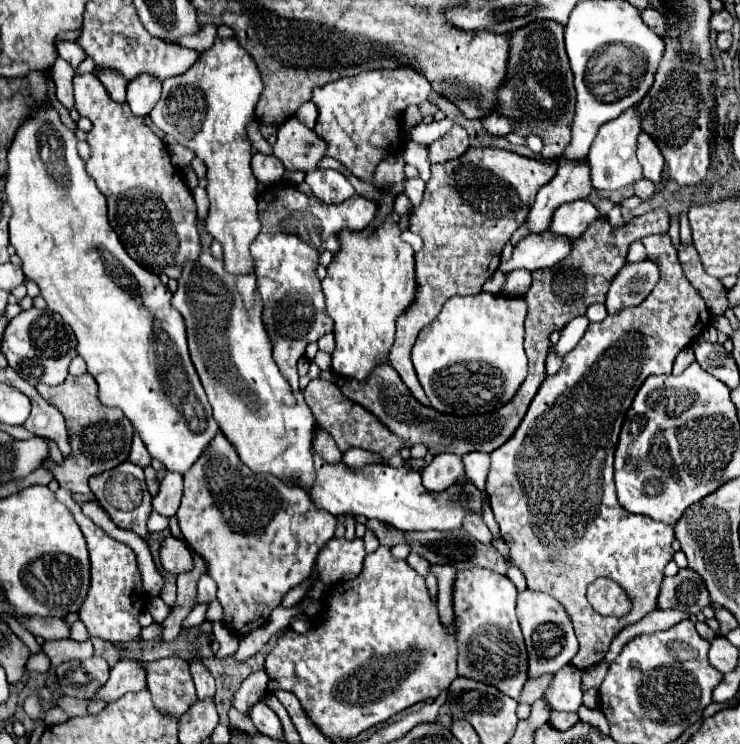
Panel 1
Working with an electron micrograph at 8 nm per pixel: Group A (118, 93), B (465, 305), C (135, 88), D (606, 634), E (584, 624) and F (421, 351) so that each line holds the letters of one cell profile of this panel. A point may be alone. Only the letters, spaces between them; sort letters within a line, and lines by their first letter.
A
B F
C
D E

